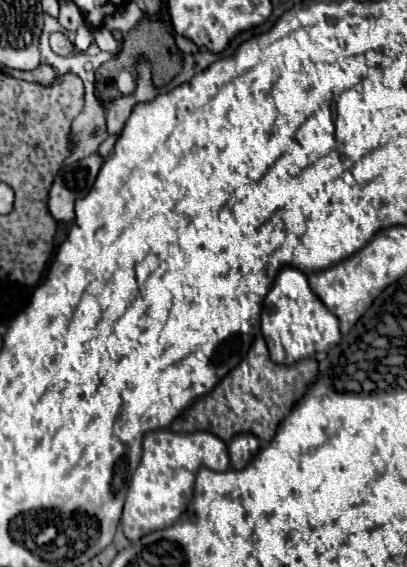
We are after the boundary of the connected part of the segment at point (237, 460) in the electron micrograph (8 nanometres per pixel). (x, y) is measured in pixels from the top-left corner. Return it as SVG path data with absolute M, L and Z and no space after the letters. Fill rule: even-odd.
M240 434L240 436L232 438L232 442L228 444L228 450L230 450L232 468L242 470L258 454L260 440L252 434Z

